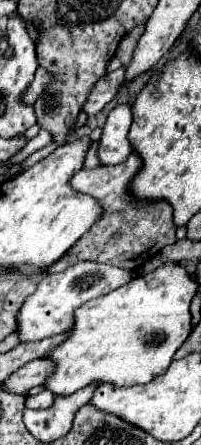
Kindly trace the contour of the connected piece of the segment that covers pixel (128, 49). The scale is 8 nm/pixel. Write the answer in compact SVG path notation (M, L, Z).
M145 25L135 27L129 34L125 34L125 38L121 40L119 48L117 48L117 56L121 58L123 66L127 66L133 57L134 49L137 45L139 38L145 31Z

